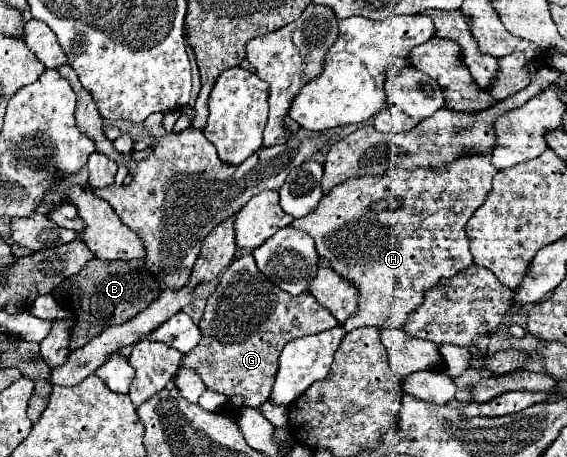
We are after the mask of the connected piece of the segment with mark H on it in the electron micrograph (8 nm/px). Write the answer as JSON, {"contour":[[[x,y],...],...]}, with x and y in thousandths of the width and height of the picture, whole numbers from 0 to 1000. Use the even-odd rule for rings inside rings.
{"contour":[[[817,335],[795,357],[778,365],[697,370],[686,365],[675,383],[619,387],[566,431],[563,449],[531,479],[517,479],[517,497],[545,510],[556,527],[563,562],[580,584],[608,606],[630,637],[630,681],[608,702],[608,720],[630,716],[693,716],[707,720],[721,702],[721,685],[746,663],[753,632],[771,624],[781,606],[799,606],[813,589],[834,580],[820,492],[831,470],[855,444],[866,422],[866,396],[880,379],[866,361],[862,335]]]}

